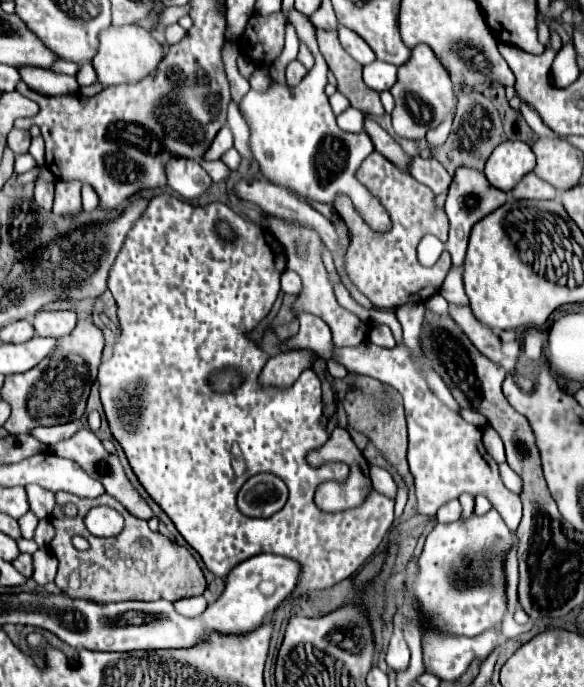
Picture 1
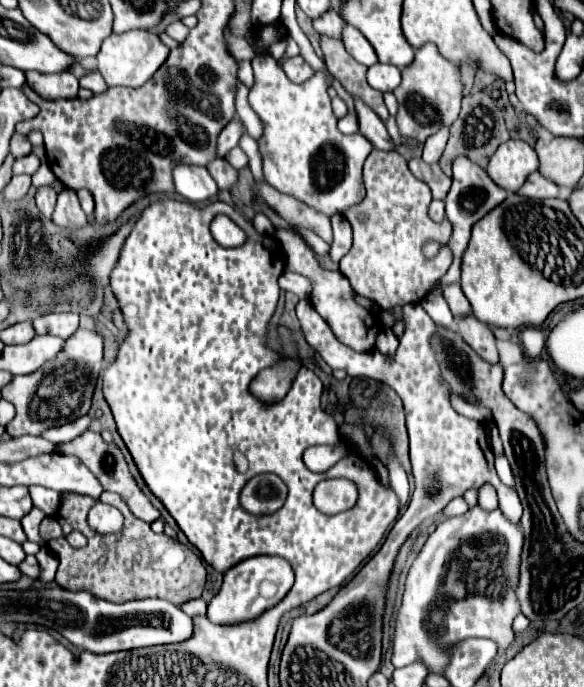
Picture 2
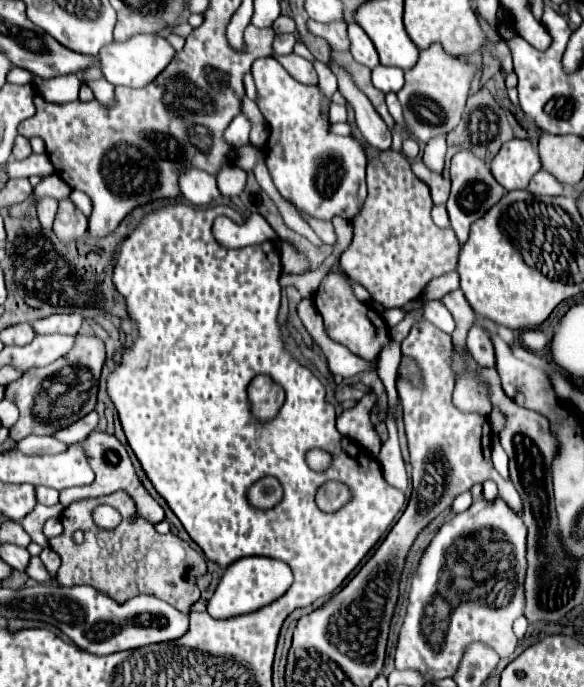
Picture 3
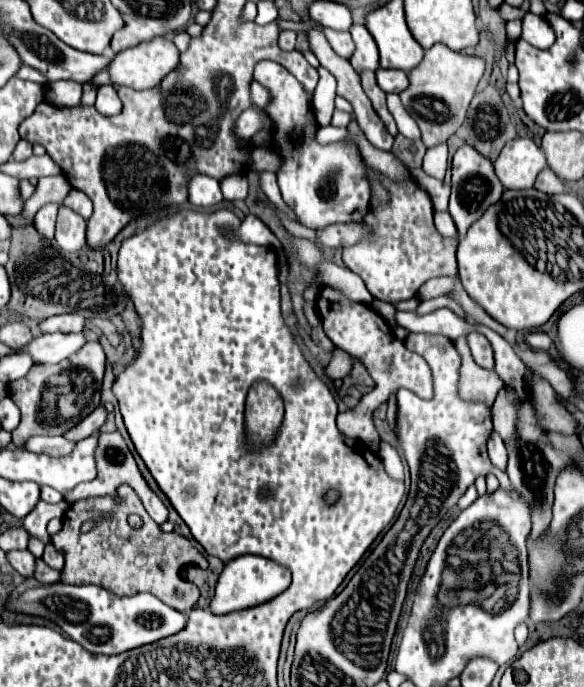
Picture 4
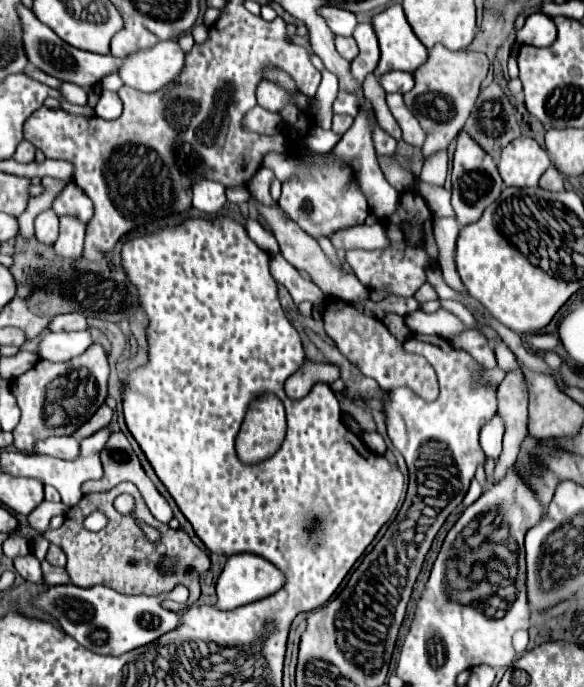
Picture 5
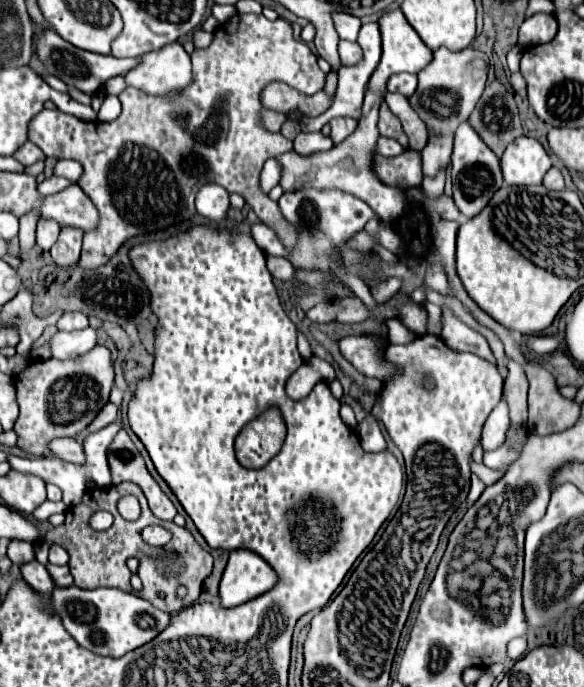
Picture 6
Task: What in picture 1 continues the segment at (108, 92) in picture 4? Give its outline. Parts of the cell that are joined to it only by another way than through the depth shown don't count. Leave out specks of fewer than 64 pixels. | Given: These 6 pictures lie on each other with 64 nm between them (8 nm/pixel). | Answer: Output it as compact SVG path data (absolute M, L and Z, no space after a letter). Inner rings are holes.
M88 62L80 66L80 70L78 70L78 74L76 74L76 82L80 84L80 88L90 86L90 84L96 82L96 72L94 72L94 68L92 68Z

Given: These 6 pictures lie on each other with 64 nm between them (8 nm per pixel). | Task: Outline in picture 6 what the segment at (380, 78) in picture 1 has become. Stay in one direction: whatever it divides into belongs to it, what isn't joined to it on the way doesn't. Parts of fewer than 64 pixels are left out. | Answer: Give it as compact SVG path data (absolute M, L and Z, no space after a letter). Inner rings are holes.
M396 74L388 78L388 92L400 92L406 98L416 90L416 74Z

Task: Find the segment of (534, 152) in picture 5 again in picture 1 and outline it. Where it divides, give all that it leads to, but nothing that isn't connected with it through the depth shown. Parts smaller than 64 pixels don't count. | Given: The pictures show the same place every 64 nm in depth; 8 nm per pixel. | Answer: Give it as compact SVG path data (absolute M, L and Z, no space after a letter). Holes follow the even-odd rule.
M506 140L488 158L488 164L484 166L484 176L494 188L510 192L522 180L522 176L534 170L534 164L536 156L526 142Z

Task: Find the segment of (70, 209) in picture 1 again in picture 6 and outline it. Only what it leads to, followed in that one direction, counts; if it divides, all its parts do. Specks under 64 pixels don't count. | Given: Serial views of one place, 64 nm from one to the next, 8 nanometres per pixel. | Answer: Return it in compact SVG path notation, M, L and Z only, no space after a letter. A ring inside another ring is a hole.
M62 228L56 244L50 248L50 254L58 266L72 266L80 260L82 250L82 236L80 228Z

